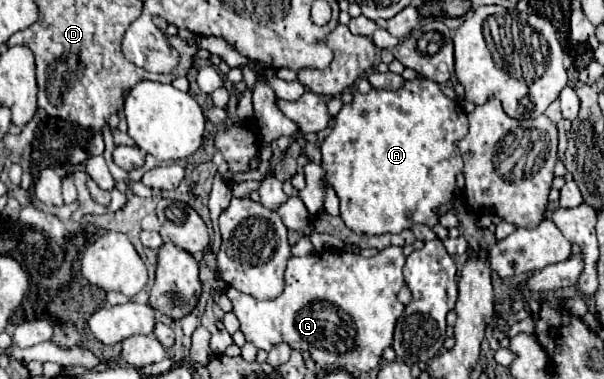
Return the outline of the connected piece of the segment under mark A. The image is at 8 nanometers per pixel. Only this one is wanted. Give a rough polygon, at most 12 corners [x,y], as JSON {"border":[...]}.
{"border":[[424,77],[354,93],[322,143],[360,235],[434,225],[468,117]]}

